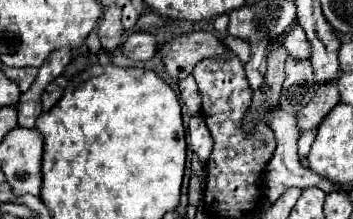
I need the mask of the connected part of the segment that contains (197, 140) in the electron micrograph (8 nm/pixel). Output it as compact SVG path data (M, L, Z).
M200 114L190 116L188 136L190 136L190 148L200 156L202 162L206 162L210 158L210 152L212 152L212 136L210 136L206 122Z

